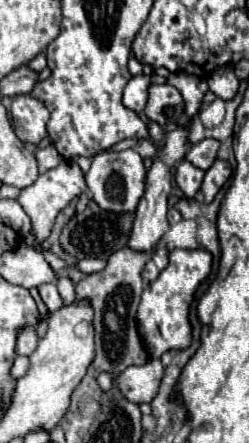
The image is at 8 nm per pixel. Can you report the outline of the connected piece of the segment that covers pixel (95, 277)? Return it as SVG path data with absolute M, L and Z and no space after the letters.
M122 248L114 252L102 272L86 276L82 282L76 284L76 300L88 300L94 310L94 340L96 340L96 358L92 368L96 372L110 372L120 374L132 364L146 364L148 356L144 358L144 346L138 336L136 328L136 308L140 302L142 286L142 270L152 254L136 254L130 248Z

